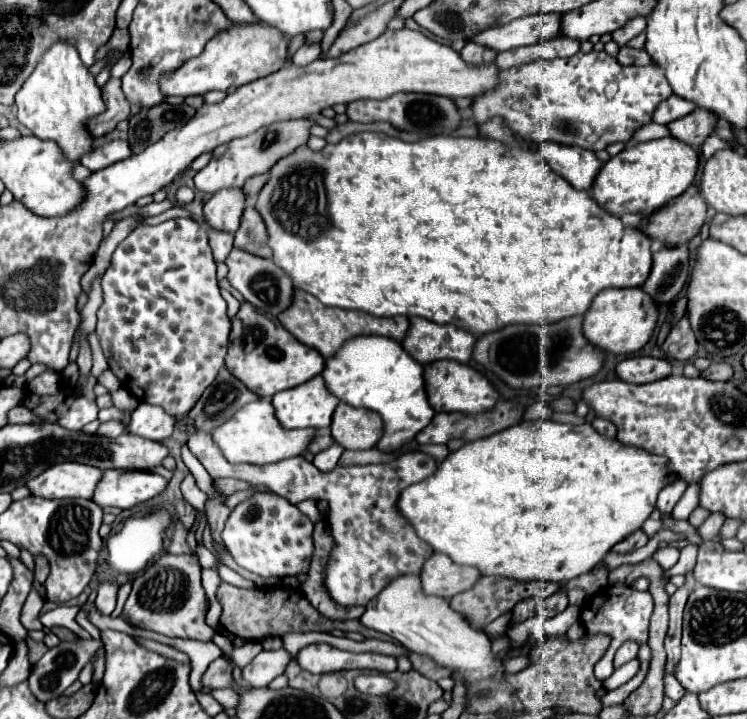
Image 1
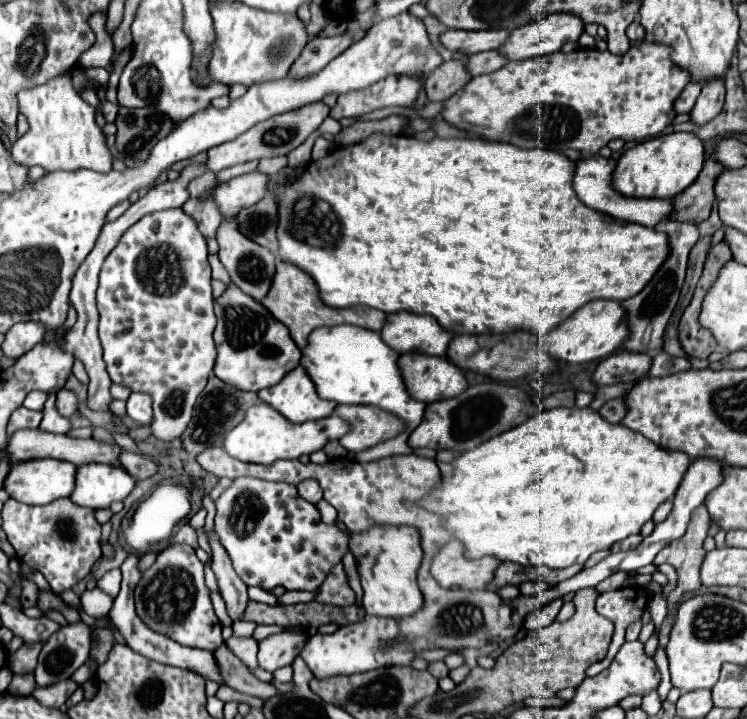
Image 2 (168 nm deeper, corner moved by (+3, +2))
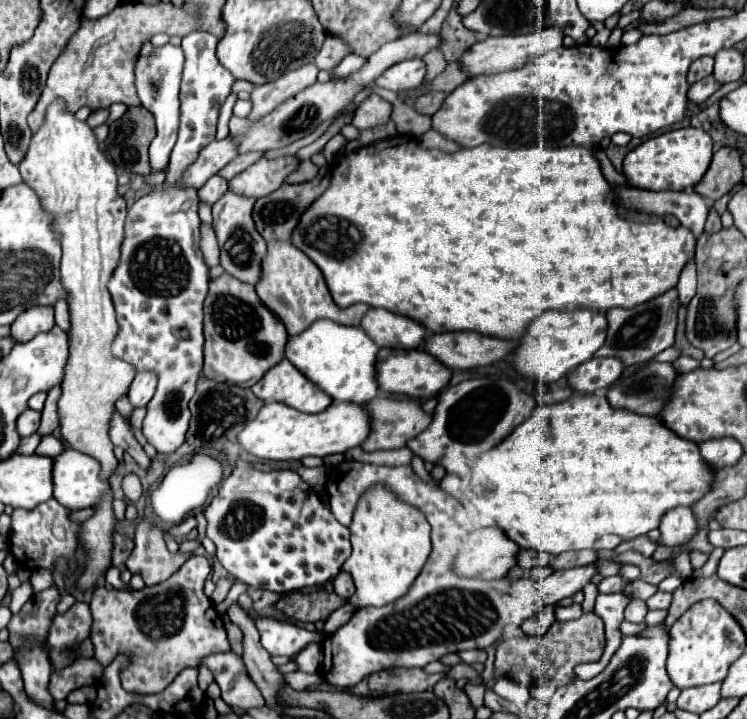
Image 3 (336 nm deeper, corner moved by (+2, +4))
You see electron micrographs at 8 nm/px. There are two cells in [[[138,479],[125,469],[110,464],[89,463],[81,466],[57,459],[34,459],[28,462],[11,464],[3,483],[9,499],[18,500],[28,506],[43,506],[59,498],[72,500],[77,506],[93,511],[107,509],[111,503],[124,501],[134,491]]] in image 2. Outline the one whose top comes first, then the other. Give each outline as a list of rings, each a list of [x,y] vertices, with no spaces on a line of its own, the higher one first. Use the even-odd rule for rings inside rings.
[[[34,459],[28,462],[11,464],[3,483],[9,499],[18,500],[28,506],[43,506],[59,498],[66,498],[76,485],[77,466],[57,459]]]
[[[110,464],[77,465],[76,485],[68,498],[77,506],[93,511],[107,509],[111,503],[124,501],[134,491],[138,479],[125,469]]]

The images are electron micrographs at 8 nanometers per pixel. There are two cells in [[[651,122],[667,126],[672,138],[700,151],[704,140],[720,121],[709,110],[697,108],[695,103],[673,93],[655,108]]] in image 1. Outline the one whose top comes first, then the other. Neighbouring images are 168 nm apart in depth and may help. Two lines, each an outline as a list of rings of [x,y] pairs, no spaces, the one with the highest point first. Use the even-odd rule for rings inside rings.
[[[673,93],[655,108],[651,122],[666,125],[692,113],[695,108],[697,108],[695,103],[688,102],[685,98],[679,98]]]
[[[695,108],[692,113],[666,124],[669,135],[700,151],[704,140],[712,134],[719,119],[709,110]]]

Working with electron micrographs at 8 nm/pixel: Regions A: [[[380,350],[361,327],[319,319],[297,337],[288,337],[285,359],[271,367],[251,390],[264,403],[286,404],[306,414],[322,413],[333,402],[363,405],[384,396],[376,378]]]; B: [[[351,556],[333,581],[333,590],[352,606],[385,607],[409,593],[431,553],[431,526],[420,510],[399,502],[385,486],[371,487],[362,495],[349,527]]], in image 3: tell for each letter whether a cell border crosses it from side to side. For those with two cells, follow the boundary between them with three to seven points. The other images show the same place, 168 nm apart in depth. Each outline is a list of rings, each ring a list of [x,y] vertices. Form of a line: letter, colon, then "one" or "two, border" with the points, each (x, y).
A: two, border (285, 359), (287, 358), (333, 401)
B: two, border (341, 571), (345, 571), (350, 576), (354, 585), (354, 591), (347, 601)

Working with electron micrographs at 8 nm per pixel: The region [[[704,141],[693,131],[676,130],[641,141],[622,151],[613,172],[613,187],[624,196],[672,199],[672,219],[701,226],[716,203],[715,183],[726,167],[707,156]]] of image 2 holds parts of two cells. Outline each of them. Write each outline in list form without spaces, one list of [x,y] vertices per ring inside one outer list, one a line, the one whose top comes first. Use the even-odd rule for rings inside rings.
[[[676,130],[641,141],[622,151],[613,172],[613,187],[624,196],[672,199],[691,186],[706,162],[704,141],[693,131]]]
[[[707,156],[697,180],[672,198],[674,212],[672,219],[701,226],[707,221],[713,204],[716,203],[715,183],[726,167],[714,156]]]

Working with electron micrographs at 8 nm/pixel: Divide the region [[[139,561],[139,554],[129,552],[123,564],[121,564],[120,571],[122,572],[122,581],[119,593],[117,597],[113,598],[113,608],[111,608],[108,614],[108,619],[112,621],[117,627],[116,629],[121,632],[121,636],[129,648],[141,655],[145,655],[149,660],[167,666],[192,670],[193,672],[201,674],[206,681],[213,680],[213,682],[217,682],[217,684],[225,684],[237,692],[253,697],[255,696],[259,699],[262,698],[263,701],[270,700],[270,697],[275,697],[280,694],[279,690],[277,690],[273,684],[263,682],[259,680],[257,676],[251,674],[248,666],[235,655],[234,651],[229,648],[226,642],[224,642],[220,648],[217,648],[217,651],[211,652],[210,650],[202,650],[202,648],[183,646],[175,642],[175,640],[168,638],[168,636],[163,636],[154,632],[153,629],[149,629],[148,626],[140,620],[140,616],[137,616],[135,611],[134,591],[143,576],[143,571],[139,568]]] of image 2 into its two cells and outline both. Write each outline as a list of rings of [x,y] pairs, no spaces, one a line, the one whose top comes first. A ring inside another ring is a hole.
[[[130,553],[121,564],[120,571],[122,572],[122,581],[117,597],[114,597],[113,605],[108,614],[108,619],[117,627],[116,629],[121,632],[125,644],[135,652],[145,655],[149,660],[165,664],[167,666],[174,666],[177,668],[192,670],[193,672],[201,674],[206,681],[213,680],[217,684],[225,684],[222,679],[220,669],[218,669],[217,659],[214,659],[214,652],[210,650],[202,650],[202,648],[193,648],[183,646],[175,640],[168,638],[149,629],[140,616],[137,616],[134,603],[134,591],[141,581],[143,571],[139,568],[140,555]]]
[[[226,642],[214,651],[214,659],[217,659],[218,669],[222,674],[225,685],[242,694],[262,698],[263,701],[270,700],[280,694],[277,688],[268,682],[259,680],[251,674],[251,670],[235,655]]]

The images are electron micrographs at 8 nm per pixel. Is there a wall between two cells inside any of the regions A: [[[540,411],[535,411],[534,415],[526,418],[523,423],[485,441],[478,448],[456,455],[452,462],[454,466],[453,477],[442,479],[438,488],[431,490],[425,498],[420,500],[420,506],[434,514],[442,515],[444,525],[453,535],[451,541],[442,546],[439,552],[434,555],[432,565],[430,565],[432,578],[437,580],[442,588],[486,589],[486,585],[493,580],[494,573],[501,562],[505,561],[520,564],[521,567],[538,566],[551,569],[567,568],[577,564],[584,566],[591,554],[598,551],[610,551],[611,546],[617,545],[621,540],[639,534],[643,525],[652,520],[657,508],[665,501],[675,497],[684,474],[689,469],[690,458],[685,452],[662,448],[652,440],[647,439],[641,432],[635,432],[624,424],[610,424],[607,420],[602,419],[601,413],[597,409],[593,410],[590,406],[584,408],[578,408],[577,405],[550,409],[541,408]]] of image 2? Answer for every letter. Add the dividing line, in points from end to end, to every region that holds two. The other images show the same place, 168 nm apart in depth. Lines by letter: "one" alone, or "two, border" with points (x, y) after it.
A: two, border (451, 540), (457, 539), (464, 548), (464, 552), (470, 558), (494, 555), (500, 562)

